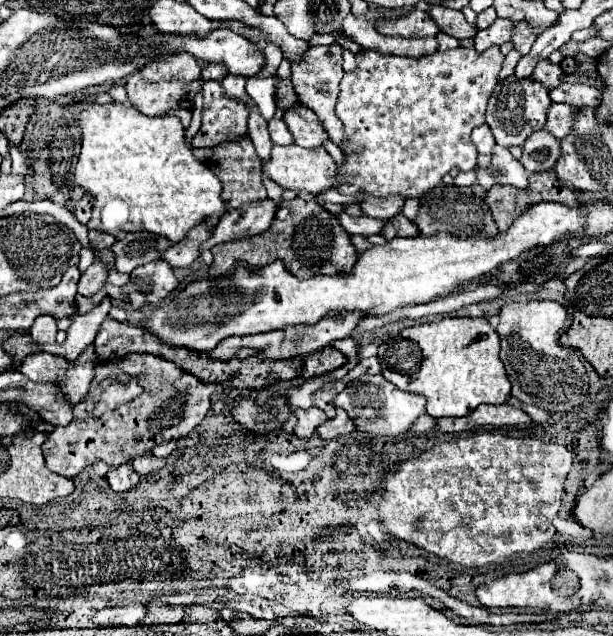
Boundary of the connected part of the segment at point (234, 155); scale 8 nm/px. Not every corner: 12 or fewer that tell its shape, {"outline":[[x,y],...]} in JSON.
{"outline":[[250,134],[210,148],[228,208],[264,200]]}

